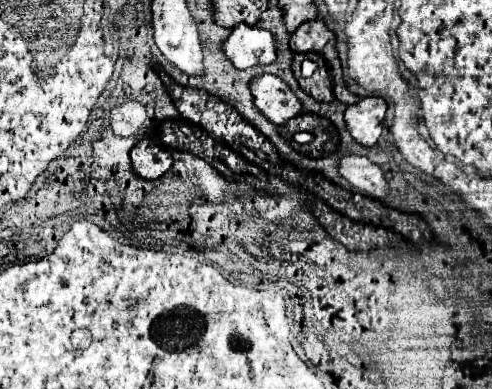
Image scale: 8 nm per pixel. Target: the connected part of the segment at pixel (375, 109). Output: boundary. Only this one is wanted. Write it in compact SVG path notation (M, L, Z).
M368 96L346 108L344 118L350 134L362 146L374 146L382 134L382 120L388 104L380 96Z

